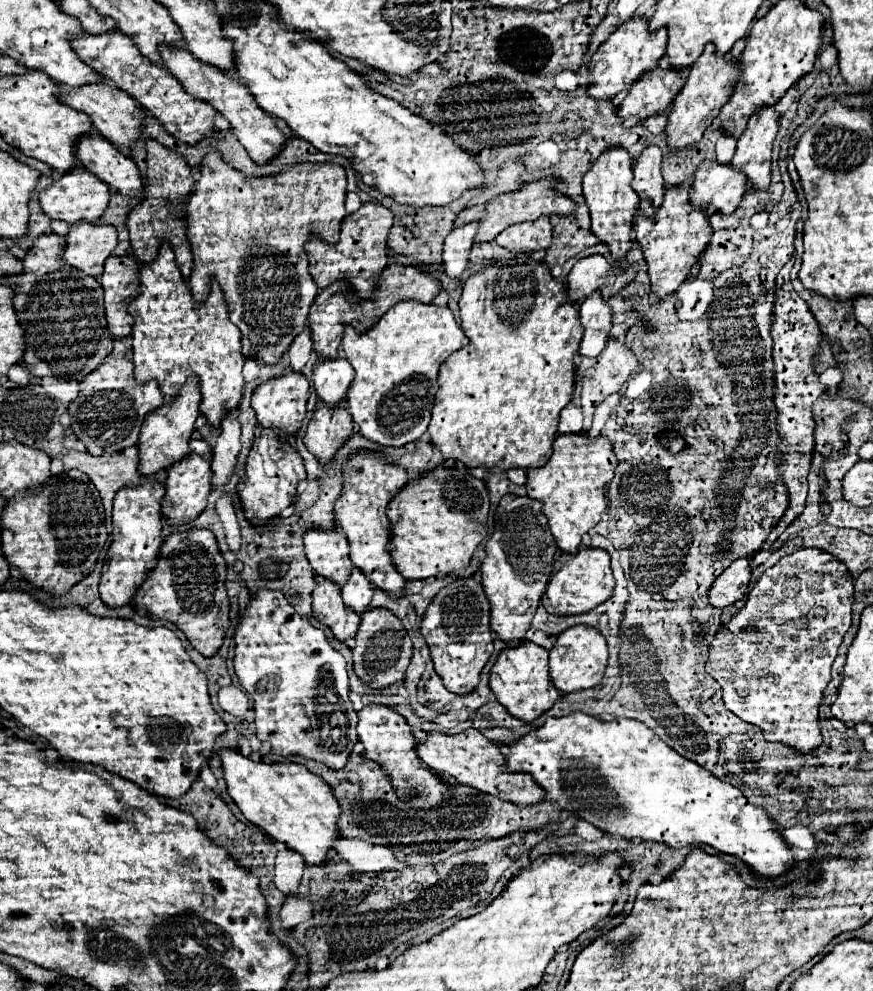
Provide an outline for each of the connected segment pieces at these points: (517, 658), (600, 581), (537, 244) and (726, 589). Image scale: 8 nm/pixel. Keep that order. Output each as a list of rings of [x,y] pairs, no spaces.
[[[522,642],[518,648],[504,648],[490,672],[490,688],[496,700],[518,720],[534,722],[558,700],[558,690],[548,676],[548,652],[532,642]]]
[[[580,546],[578,554],[562,554],[556,564],[548,588],[542,596],[542,606],[556,616],[570,614],[586,614],[594,610],[598,604],[606,602],[614,592],[614,576],[610,568],[610,554],[600,548]]]
[[[548,216],[538,218],[536,222],[514,224],[496,236],[496,244],[508,250],[518,252],[536,252],[546,250],[552,244],[552,224]]]
[[[738,558],[714,580],[714,586],[710,588],[708,594],[710,604],[714,608],[726,608],[744,598],[752,574],[750,560],[752,558]]]

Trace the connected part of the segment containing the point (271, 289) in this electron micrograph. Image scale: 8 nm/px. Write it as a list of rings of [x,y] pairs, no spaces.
[[[210,150],[198,170],[198,182],[190,194],[186,208],[186,236],[194,254],[194,270],[188,280],[196,302],[204,302],[210,292],[210,278],[214,278],[226,298],[230,320],[242,332],[244,358],[262,360],[264,364],[278,364],[282,354],[290,348],[294,338],[308,326],[308,310],[318,294],[318,286],[308,272],[304,258],[304,242],[310,234],[324,242],[338,242],[340,224],[346,216],[346,172],[336,164],[294,164],[286,172],[270,178],[244,178],[242,172],[226,164],[220,152]]]

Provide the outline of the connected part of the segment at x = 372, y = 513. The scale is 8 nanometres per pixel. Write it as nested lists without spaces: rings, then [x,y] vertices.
[[[358,452],[346,462],[344,492],[336,502],[336,524],[346,532],[352,564],[376,588],[388,592],[390,596],[402,596],[406,580],[398,574],[390,558],[390,520],[386,516],[386,508],[408,480],[408,472],[396,464],[390,464],[388,456],[382,456],[380,452]]]

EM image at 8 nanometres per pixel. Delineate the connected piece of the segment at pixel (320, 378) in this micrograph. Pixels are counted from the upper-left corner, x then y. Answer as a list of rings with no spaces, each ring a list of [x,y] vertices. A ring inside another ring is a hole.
[[[342,356],[338,360],[322,360],[314,366],[312,382],[316,394],[330,408],[346,400],[352,380],[354,380],[354,368]]]

